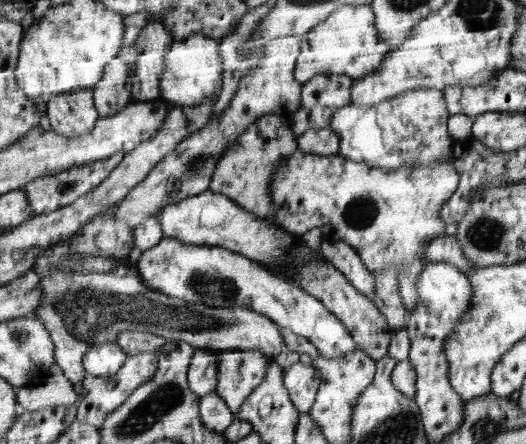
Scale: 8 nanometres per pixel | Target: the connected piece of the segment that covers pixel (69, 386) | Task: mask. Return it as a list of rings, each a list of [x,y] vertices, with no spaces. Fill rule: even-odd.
[[[54,365],[51,369],[51,375],[45,383],[19,388],[18,402],[25,410],[77,404],[78,388],[68,380],[59,366]]]

